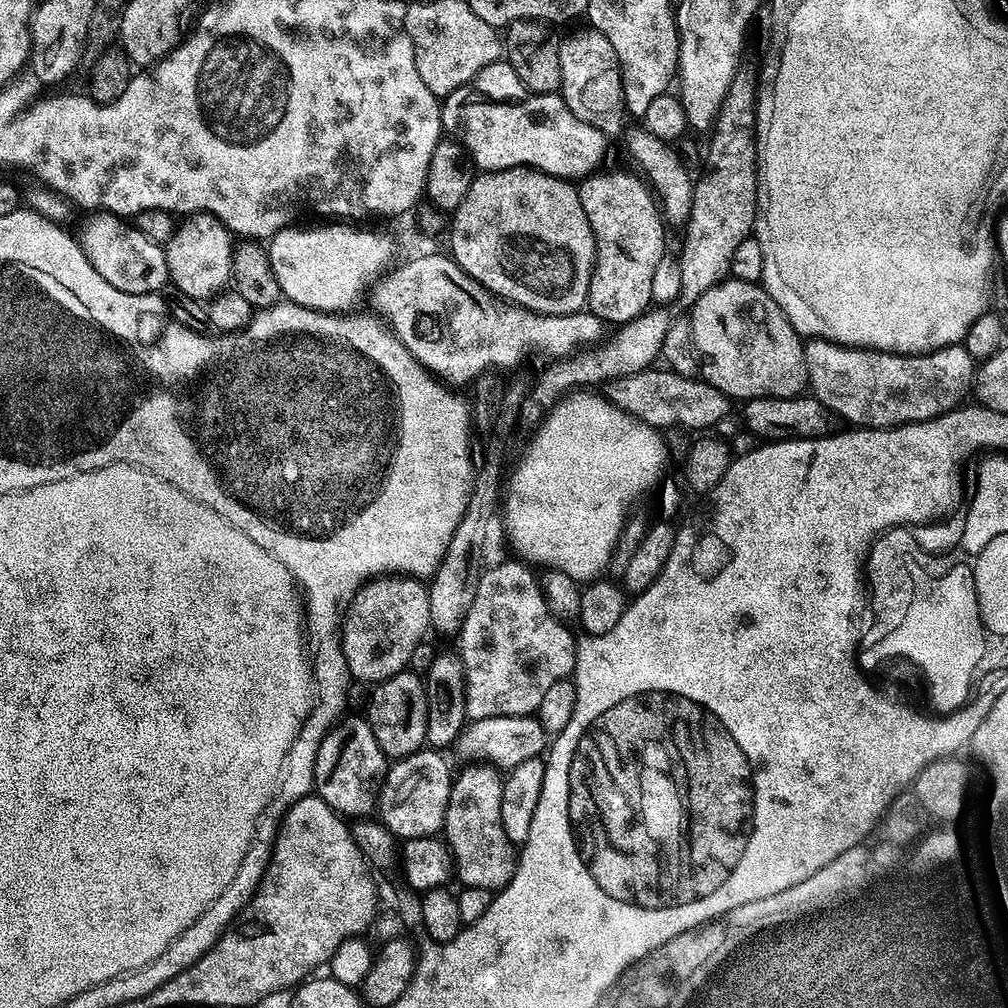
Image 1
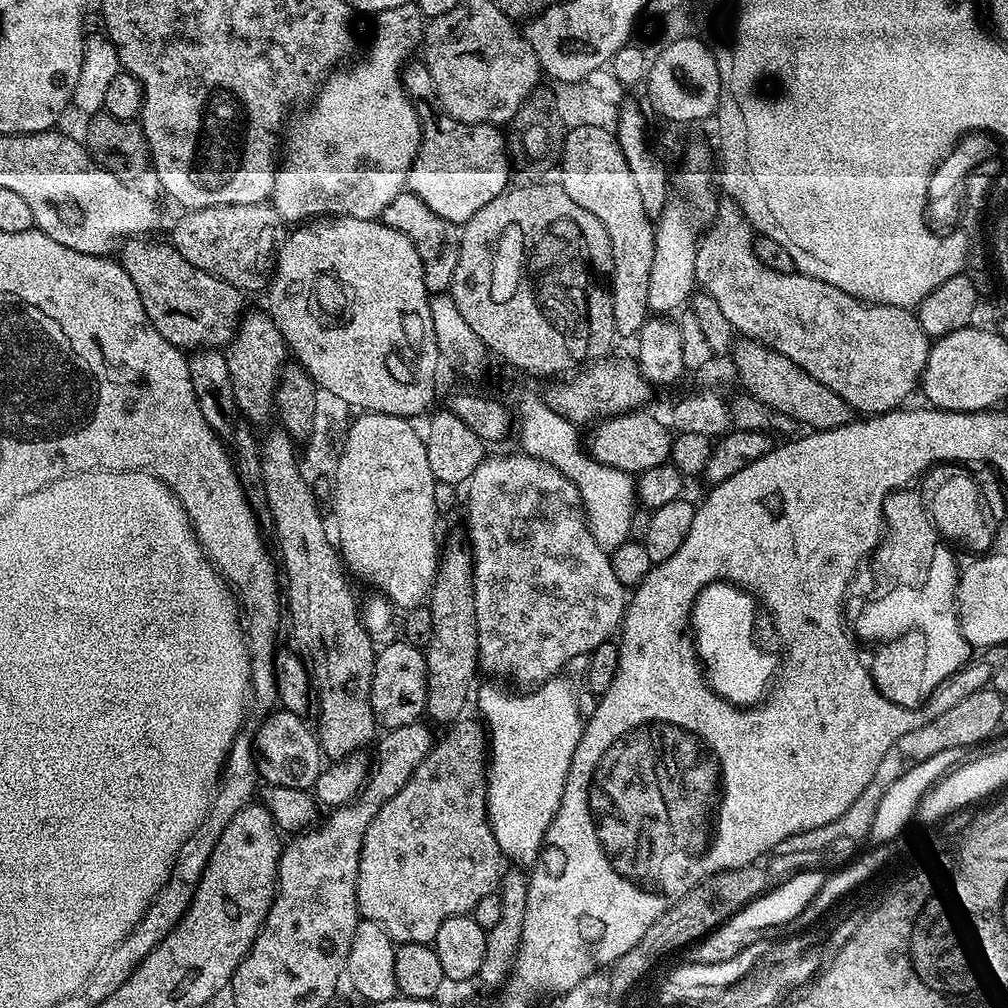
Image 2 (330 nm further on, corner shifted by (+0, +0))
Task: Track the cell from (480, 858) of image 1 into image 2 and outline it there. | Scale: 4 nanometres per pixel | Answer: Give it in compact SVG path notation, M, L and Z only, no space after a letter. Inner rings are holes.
M461 718L447 729L444 740L437 739L432 753L414 770L410 782L394 794L374 814L374 822L366 826L360 851L357 878L359 915L386 930L397 945L427 944L438 934L438 926L446 918L466 916L482 898L497 891L502 875L502 853L488 824L488 737L479 719Z

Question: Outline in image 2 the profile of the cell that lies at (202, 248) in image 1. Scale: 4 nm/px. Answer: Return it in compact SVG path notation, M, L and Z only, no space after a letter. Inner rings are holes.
M248 310L243 313L236 335L226 348L226 355L230 366L230 382L234 382L234 398L239 415L256 426L266 423L268 415L271 417L274 412L280 369L290 356L278 326L274 326L267 311Z

